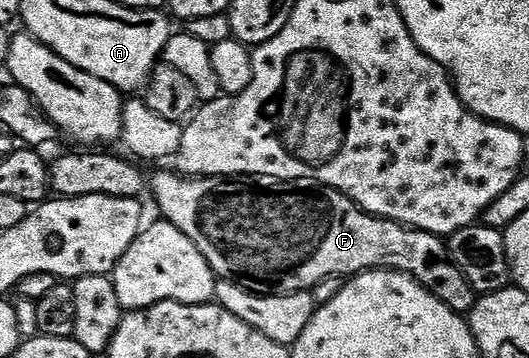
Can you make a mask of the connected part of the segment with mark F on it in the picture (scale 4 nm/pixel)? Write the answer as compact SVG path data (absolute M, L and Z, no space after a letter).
M171 171L151 176L148 189L151 194L154 192L154 201L162 212L159 214L196 243L200 255L208 259L219 278L234 281L253 293L304 293L333 277L349 279L369 269L394 269L415 277L424 288L441 297L453 313L466 315L474 308L474 289L454 265L443 238L374 217L330 185L318 181L281 181L275 177L185 177Z

